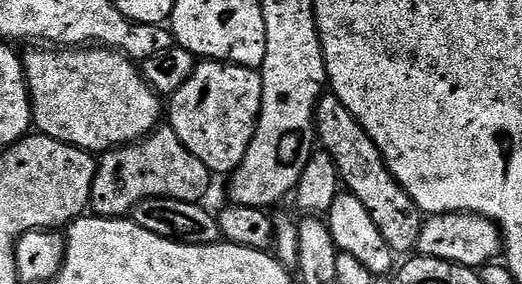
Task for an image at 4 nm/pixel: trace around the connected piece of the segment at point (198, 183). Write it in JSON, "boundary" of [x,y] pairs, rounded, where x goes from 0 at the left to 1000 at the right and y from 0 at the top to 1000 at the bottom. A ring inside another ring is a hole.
{"boundary":[[[301,447],[284,479],[251,511],[211,525],[190,556],[176,648],[172,736],[186,764],[243,768],[255,729],[280,701],[324,694],[343,708],[389,711],[410,637],[397,595],[333,475],[326,447]]]}

